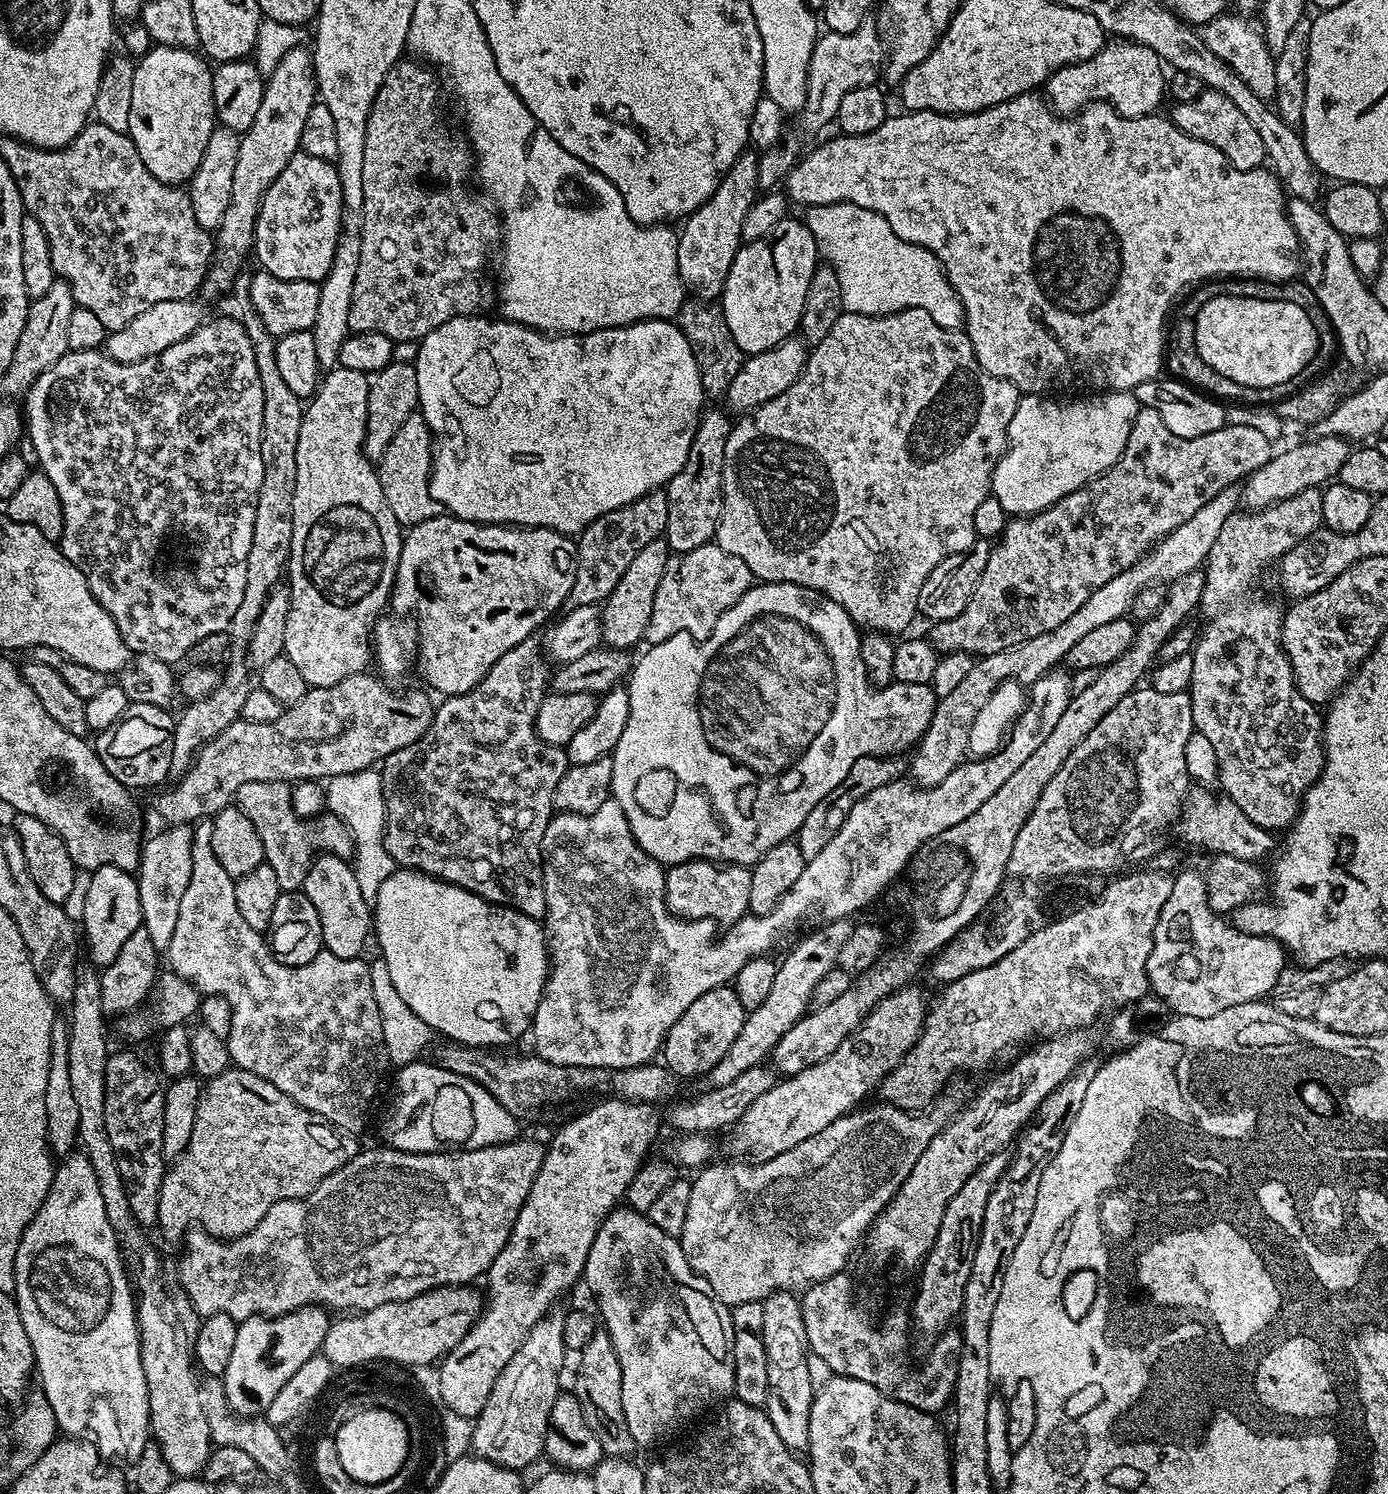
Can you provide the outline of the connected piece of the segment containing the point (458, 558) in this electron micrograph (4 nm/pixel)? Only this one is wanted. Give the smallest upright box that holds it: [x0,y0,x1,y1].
[390,514,578,698]

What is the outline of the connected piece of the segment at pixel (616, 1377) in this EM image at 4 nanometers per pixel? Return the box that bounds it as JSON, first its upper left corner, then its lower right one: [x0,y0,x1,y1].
[574,1330,634,1457]

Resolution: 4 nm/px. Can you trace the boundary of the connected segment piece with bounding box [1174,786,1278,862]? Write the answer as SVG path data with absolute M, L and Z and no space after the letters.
M1196 786L1189 791L1184 809L1174 825L1174 832L1188 844L1201 844L1208 854L1242 858L1253 862L1267 861L1277 847L1277 837L1262 826L1250 822L1250 818L1246 818L1246 814L1238 810L1238 806L1229 796L1223 794L1215 796L1212 791L1213 789L1208 786Z

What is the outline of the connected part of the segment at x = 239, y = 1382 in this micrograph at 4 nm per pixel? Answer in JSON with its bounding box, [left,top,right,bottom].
[222,1304,330,1418]

